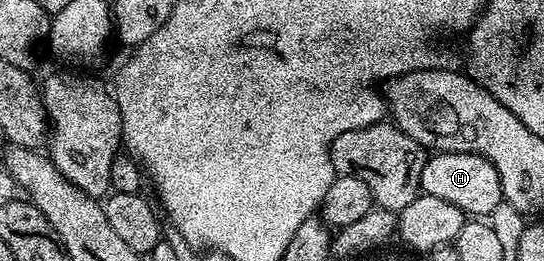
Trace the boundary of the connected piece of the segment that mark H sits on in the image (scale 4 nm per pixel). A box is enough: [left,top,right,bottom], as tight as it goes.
[421,152,503,218]

